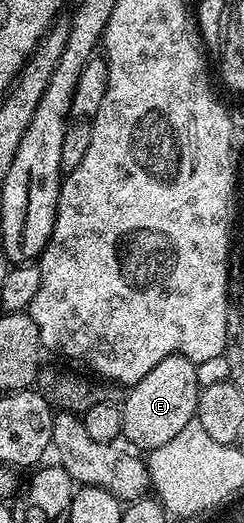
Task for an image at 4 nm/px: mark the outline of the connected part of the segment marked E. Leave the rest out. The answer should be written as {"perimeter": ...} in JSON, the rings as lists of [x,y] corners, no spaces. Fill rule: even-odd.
{"perimeter":[[[173,354],[160,360],[160,364],[156,364],[156,368],[148,372],[148,376],[144,376],[144,380],[129,387],[121,403],[122,438],[130,441],[131,447],[139,446],[143,452],[168,444],[168,440],[172,440],[172,436],[176,436],[180,428],[195,421],[199,389],[198,368],[195,363],[188,361],[182,354]]]}

